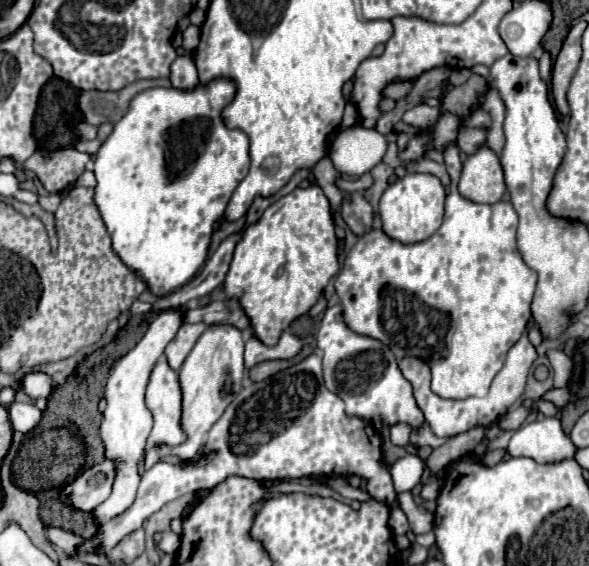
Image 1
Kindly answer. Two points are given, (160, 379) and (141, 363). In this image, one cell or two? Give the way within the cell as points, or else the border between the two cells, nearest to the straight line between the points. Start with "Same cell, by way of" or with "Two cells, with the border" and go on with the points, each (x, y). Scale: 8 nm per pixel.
Two cells, with the border (148, 439), (153, 427), (153, 415), (152, 412), (149, 412), (148, 407), (146, 407), (145, 392), (152, 369), (154, 369), (159, 360), (164, 359)

